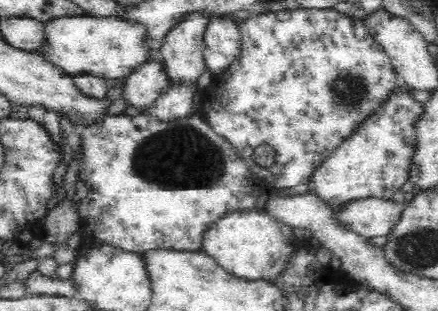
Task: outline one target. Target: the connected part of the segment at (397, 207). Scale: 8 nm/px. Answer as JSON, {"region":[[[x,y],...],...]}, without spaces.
{"region":[[[378,198],[352,200],[344,208],[334,209],[340,223],[366,238],[388,236],[402,216],[405,202]]]}

